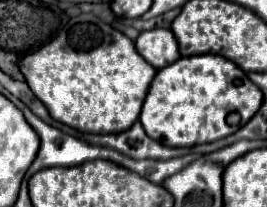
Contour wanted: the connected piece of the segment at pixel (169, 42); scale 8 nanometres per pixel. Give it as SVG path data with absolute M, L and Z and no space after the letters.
M154 28L154 30L142 32L136 38L136 50L156 70L160 70L180 58L178 42L176 42L174 34L166 28Z

